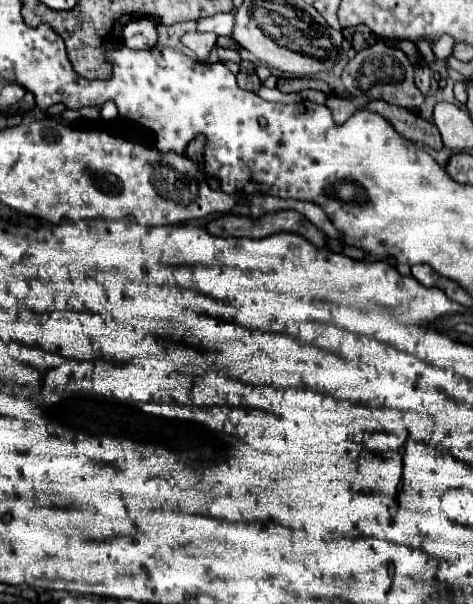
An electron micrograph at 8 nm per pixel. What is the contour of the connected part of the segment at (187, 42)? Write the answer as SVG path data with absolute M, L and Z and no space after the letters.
M190 32L182 36L181 41L184 46L194 50L198 58L206 61L211 49L216 45L217 36L214 33Z

